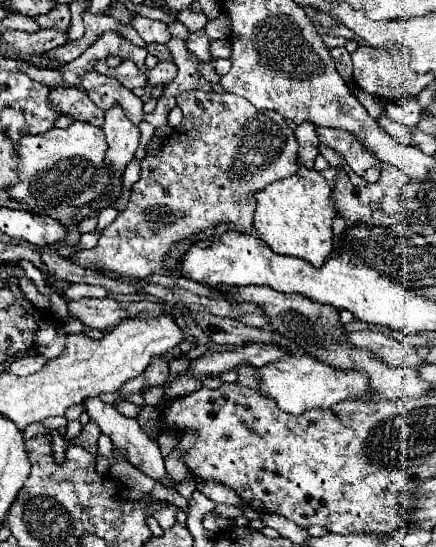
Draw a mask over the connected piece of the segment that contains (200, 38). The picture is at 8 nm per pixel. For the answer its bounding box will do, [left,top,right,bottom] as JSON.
[187,30,211,60]

